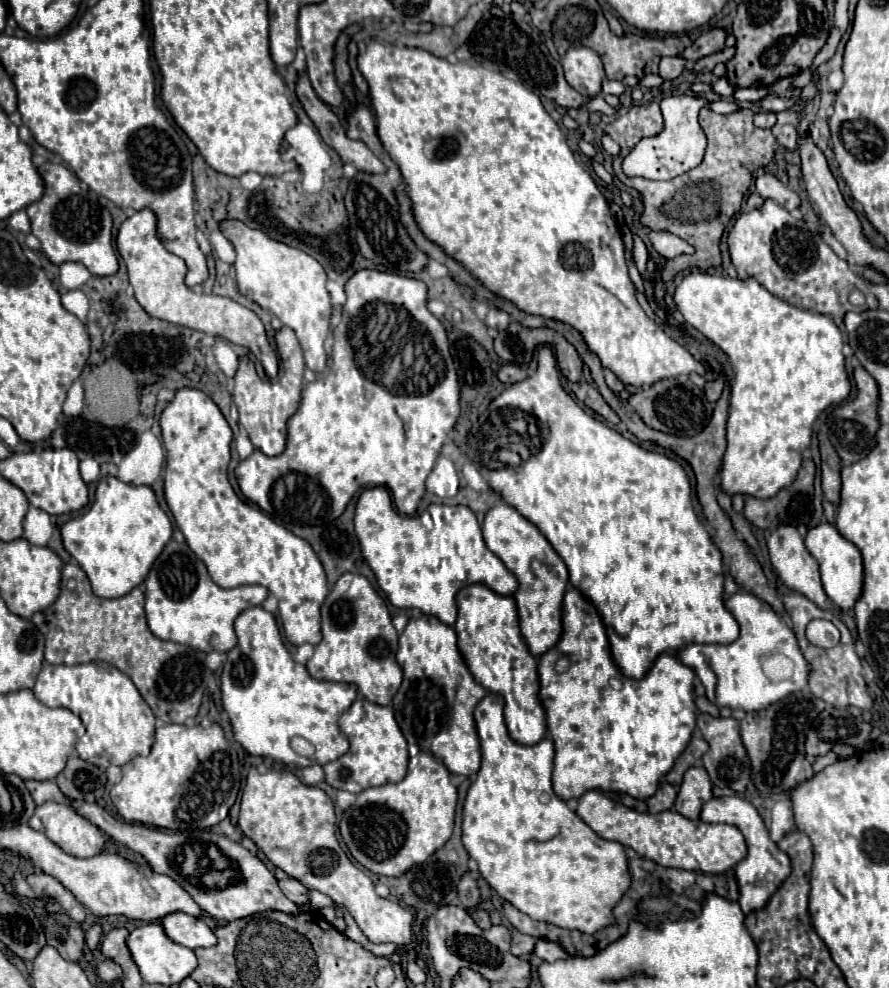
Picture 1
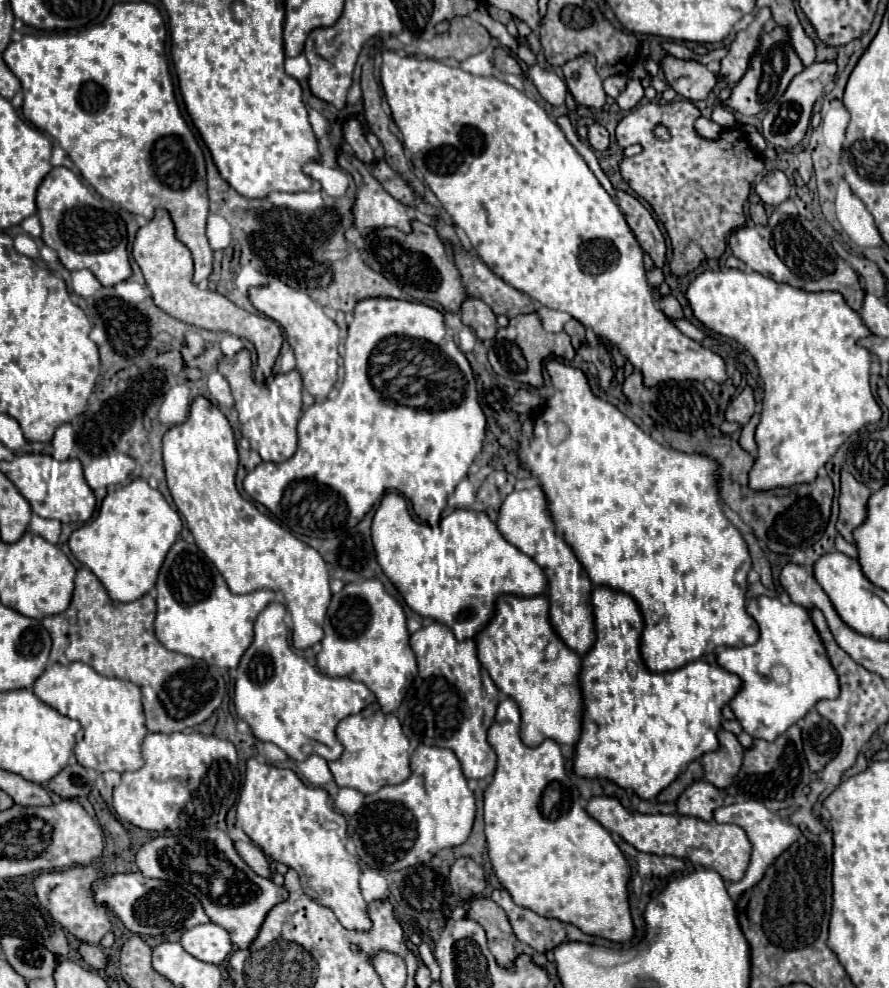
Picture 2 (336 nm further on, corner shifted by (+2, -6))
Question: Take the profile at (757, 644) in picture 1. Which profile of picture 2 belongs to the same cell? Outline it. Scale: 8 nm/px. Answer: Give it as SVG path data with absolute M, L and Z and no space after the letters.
M758 596L746 604L746 612L758 622L758 642L738 650L722 650L716 662L742 680L742 688L730 700L736 720L752 738L772 742L804 718L818 700L836 698L840 692L838 676L806 608L792 602L782 604L778 598Z

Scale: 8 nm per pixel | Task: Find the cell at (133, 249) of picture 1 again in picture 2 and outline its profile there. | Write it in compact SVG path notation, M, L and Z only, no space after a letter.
M158 208L154 218L136 232L136 240L132 244L132 256L144 274L144 280L152 292L154 304L160 310L164 310L166 314L170 314L172 318L176 318L180 322L186 322L186 324L192 324L192 326L198 326L204 330L230 332L238 338L250 340L256 346L258 356L254 379L261 383L272 376L272 366L274 366L274 360L282 346L280 326L266 316L250 314L250 312L234 306L226 296L222 296L218 292L200 290L198 286L192 284L194 270L192 270L190 250L180 240L176 240L174 224L166 210Z

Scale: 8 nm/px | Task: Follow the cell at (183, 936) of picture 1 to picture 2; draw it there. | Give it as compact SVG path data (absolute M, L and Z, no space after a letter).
M214 922L186 930L180 938L180 944L194 958L212 964L222 964L228 958L228 954L234 950L228 932Z

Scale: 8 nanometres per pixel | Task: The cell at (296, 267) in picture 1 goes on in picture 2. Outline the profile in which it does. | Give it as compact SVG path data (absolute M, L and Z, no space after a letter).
M268 276L268 284L264 284L264 286L250 288L248 296L250 296L252 306L258 312L276 320L282 326L282 330L286 332L288 344L294 350L296 368L302 374L304 388L314 398L324 400L338 379L338 348L347 337L347 314L344 314L342 310L334 310L334 308L322 308L320 304L310 300L310 296L306 296L306 292L298 292L298 290L286 286L276 276L274 278Z

